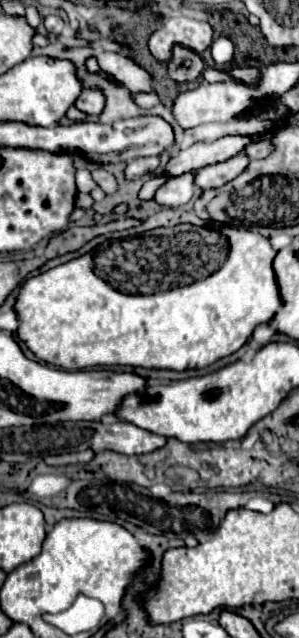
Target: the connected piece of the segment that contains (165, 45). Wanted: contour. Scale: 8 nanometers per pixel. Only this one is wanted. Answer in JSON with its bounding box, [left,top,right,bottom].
[150,16,212,62]

